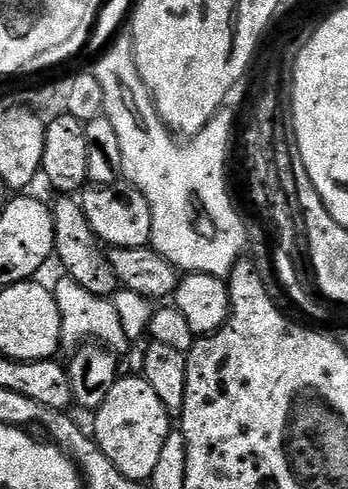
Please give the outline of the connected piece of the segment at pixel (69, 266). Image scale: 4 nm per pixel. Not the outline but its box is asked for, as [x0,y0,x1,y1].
[51,196,121,299]

